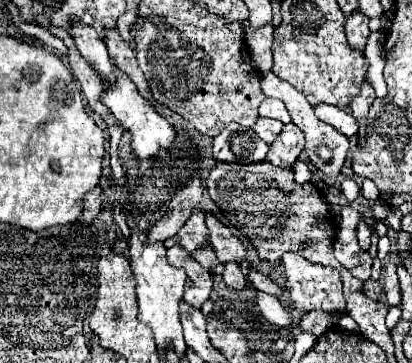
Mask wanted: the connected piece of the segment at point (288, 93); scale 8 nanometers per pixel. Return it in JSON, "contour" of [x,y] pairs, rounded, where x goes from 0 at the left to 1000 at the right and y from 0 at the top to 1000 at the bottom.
{"contour":[[[660,196],[631,212],[631,234],[636,234],[636,251],[641,251],[646,267],[675,267],[675,273],[689,278],[694,300],[699,300],[704,317],[709,317],[709,333],[728,350],[728,361],[733,361],[738,377],[743,377],[743,421],[748,421],[752,449],[757,449],[772,471],[782,471],[786,482],[816,488],[816,482],[825,477],[825,460],[830,460],[830,449],[835,449],[835,438],[840,438],[840,427],[845,427],[845,410],[850,410],[845,377],[830,377],[830,366],[820,366],[806,344],[791,344],[786,333],[772,333],[772,322],[762,317],[762,295],[748,289],[743,267],[733,267],[733,256],[723,256],[699,223],[670,212]]]}

